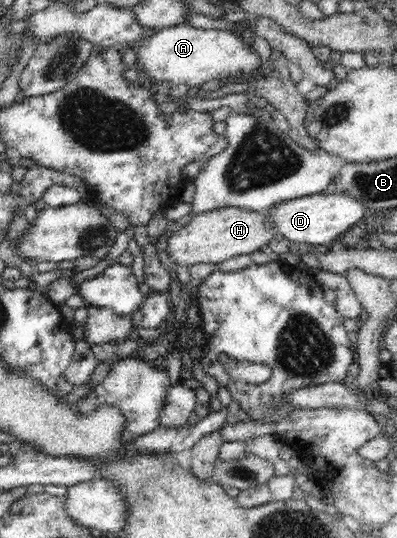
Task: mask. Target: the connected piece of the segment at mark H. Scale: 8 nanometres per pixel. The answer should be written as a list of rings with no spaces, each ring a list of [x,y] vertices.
[[[221,208],[192,215],[192,220],[166,240],[166,254],[180,266],[216,264],[228,258],[249,255],[258,247],[268,245],[273,239],[274,225],[266,211],[256,212],[245,208]]]

